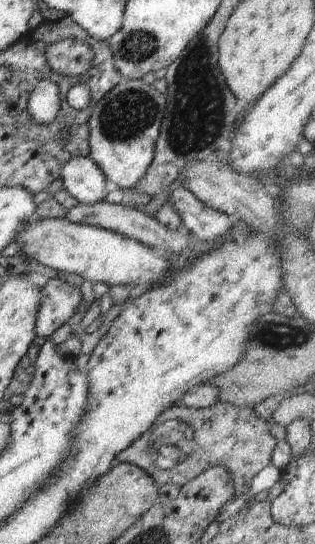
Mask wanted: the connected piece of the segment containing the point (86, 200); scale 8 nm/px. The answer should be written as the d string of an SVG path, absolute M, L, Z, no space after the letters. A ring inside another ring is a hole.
M89 156L71 157L61 167L59 179L63 182L63 192L83 205L102 202L111 188L106 175Z

